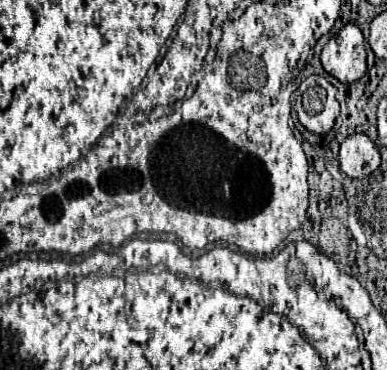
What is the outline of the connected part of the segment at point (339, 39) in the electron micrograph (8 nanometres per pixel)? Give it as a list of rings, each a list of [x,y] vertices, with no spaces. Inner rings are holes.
[[[345,24],[323,48],[321,64],[339,82],[357,82],[365,74],[365,42],[355,24]]]

